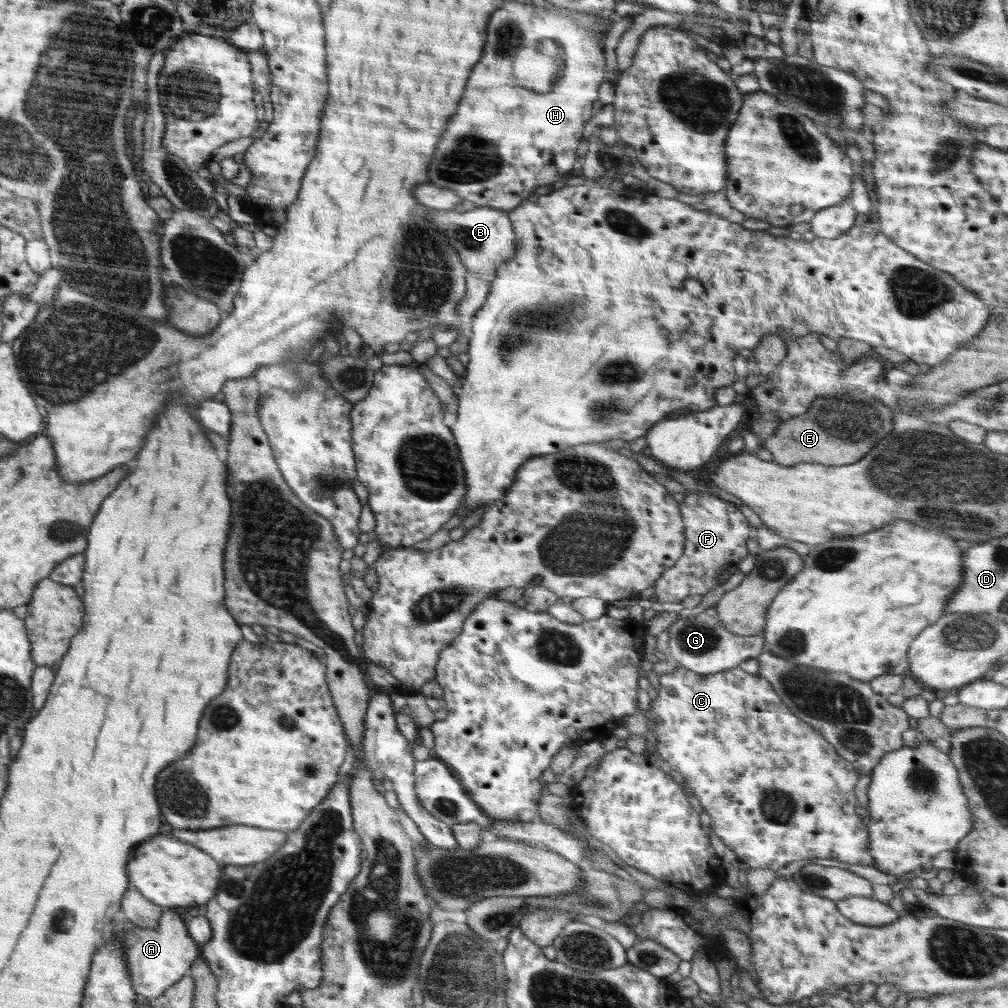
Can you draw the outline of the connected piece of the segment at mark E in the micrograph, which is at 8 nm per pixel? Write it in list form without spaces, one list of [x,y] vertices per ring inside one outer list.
[[[871,389],[820,396],[806,413],[781,423],[773,435],[762,440],[762,447],[771,453],[774,463],[784,467],[801,463],[834,467],[854,464],[868,454],[876,442],[892,432],[892,410],[874,398]]]

